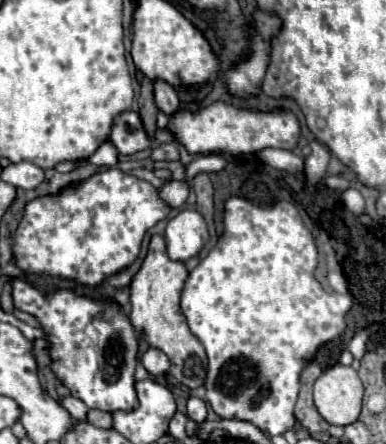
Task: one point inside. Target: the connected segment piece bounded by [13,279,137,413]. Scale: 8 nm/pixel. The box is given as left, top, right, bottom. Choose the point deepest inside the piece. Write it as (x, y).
(94, 349)

